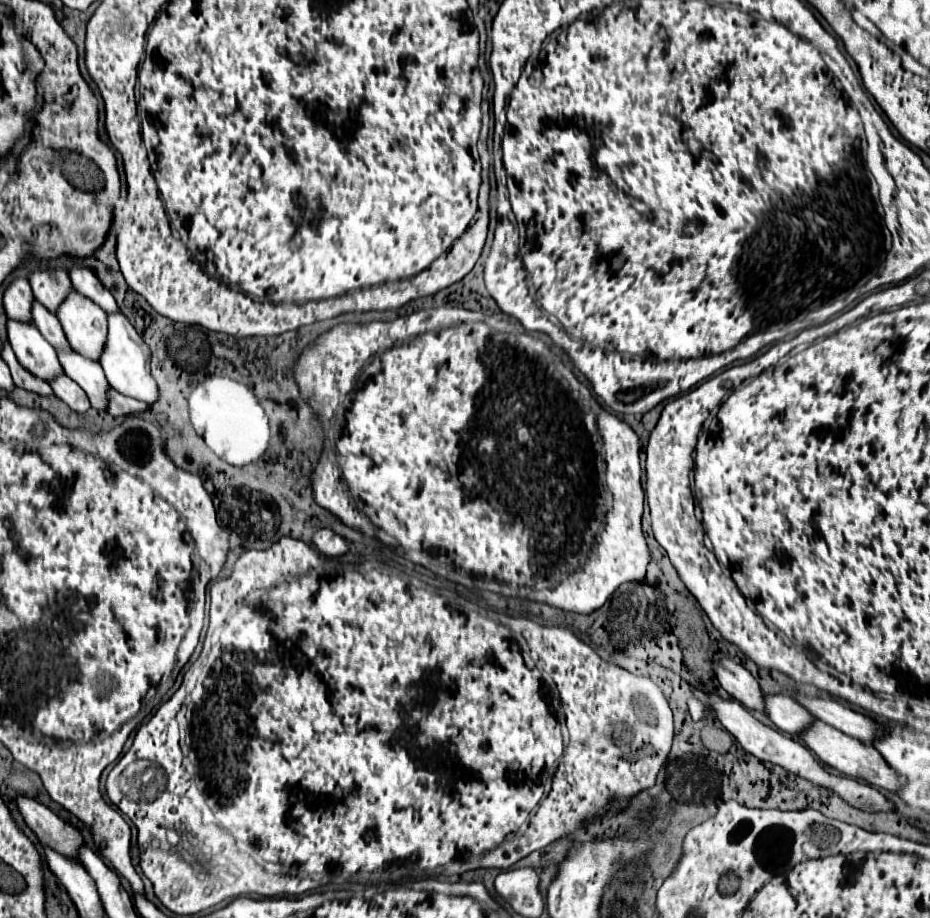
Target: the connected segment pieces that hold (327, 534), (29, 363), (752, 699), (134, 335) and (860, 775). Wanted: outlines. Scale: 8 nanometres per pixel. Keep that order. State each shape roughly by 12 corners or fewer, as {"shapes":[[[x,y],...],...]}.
{"shapes":[[[319,529],[311,543],[325,557],[347,553],[347,541]],[[9,321],[21,367],[47,383],[65,373],[33,323]],[[715,663],[719,685],[743,707],[765,713],[759,683],[741,663]],[[121,311],[109,315],[101,367],[125,397],[153,405],[151,351]],[[823,721],[801,735],[839,773],[891,793],[901,777],[865,745]]]}

